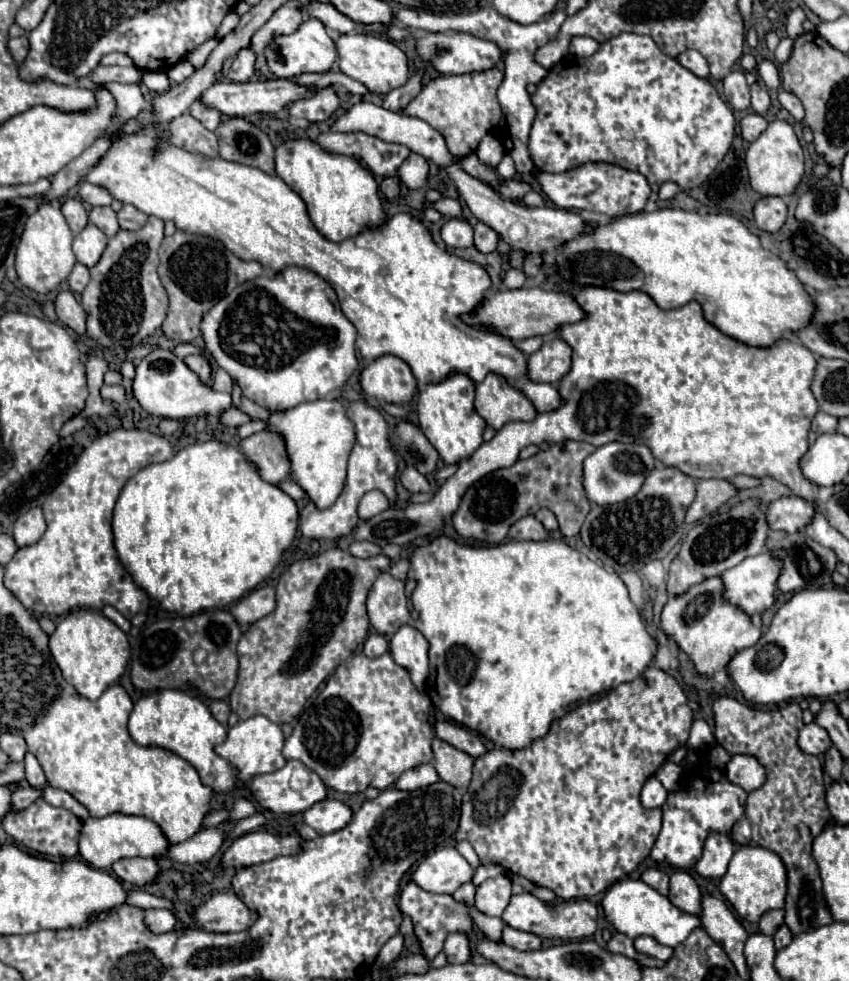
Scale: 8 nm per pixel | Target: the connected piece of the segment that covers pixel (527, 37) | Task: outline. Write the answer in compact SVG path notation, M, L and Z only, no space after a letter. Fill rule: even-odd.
M401 7L397 11L397 21L405 23L409 27L423 29L429 33L465 31L465 33L471 33L471 35L481 37L481 39L489 39L489 41L499 45L499 49L503 51L503 63L505 63L505 71L503 71L505 77L497 89L497 99L499 99L499 105L503 109L503 121L499 127L501 129L499 137L501 137L505 151L513 157L517 173L523 173L523 175L531 173L535 169L527 145L529 145L531 123L533 123L537 111L535 111L535 105L531 101L531 95L527 93L527 85L529 83L541 83L541 79L547 75L547 69L543 69L535 61L535 51L539 47L543 47L551 37L555 37L555 33L559 31L559 25L565 21L565 17L567 17L567 13L563 9L555 9L553 13L541 17L539 21L535 21L531 25L521 25L521 23L515 23L515 21L499 15L493 7L481 7L477 11L463 13L463 15L433 15L433 13L425 13L419 9L407 9L407 7Z

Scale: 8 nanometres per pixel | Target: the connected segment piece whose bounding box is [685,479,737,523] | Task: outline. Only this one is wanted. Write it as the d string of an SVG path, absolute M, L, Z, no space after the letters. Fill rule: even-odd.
M725 479L699 481L697 483L697 495L695 495L693 503L687 507L685 523L697 523L707 513L715 513L719 509L719 505L723 505L735 493L737 493L737 489Z

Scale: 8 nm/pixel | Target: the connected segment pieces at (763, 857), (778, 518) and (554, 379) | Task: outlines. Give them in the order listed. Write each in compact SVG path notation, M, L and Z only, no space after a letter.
M739 847L729 863L727 873L719 881L719 891L733 909L749 923L757 923L769 909L781 909L787 893L787 871L783 861L763 847Z
M781 497L767 509L767 523L771 529L783 529L787 533L803 531L815 517L815 505L801 497Z
M561 337L543 343L539 351L529 355L531 381L557 385L569 369L571 369L571 347Z

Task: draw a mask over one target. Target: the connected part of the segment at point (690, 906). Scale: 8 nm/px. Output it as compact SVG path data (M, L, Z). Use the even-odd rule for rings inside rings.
M675 871L669 877L669 901L685 913L701 915L701 891L687 871Z

